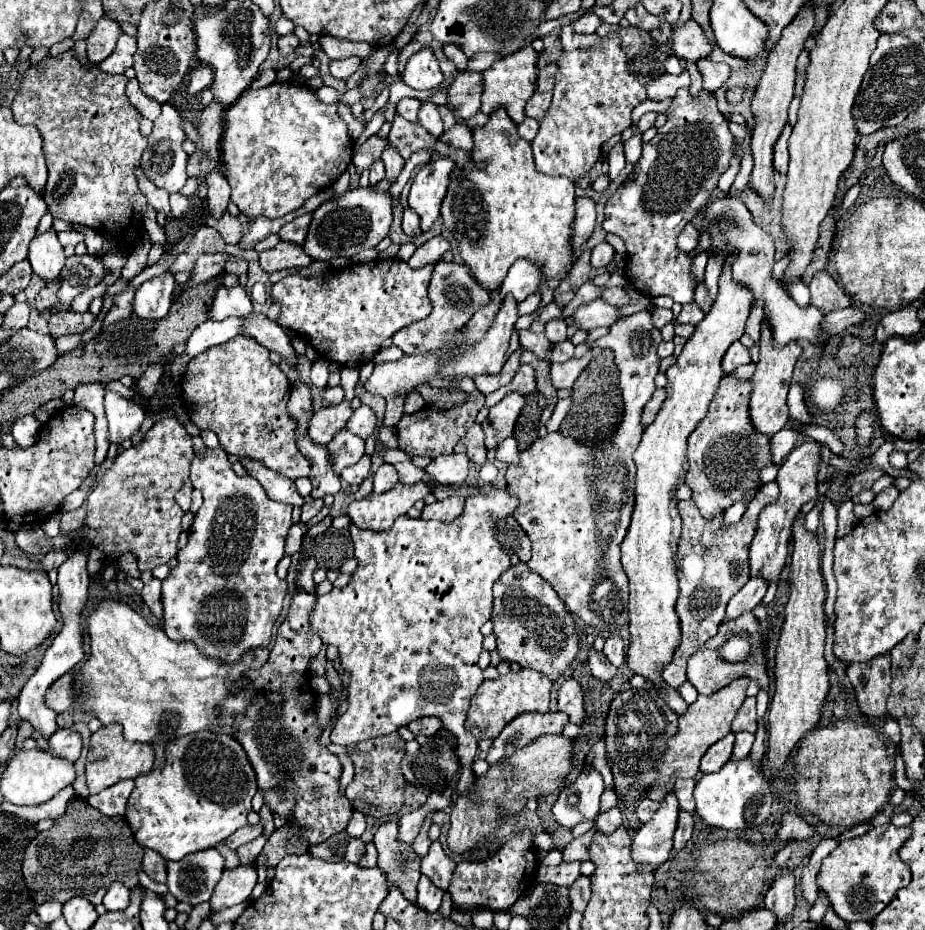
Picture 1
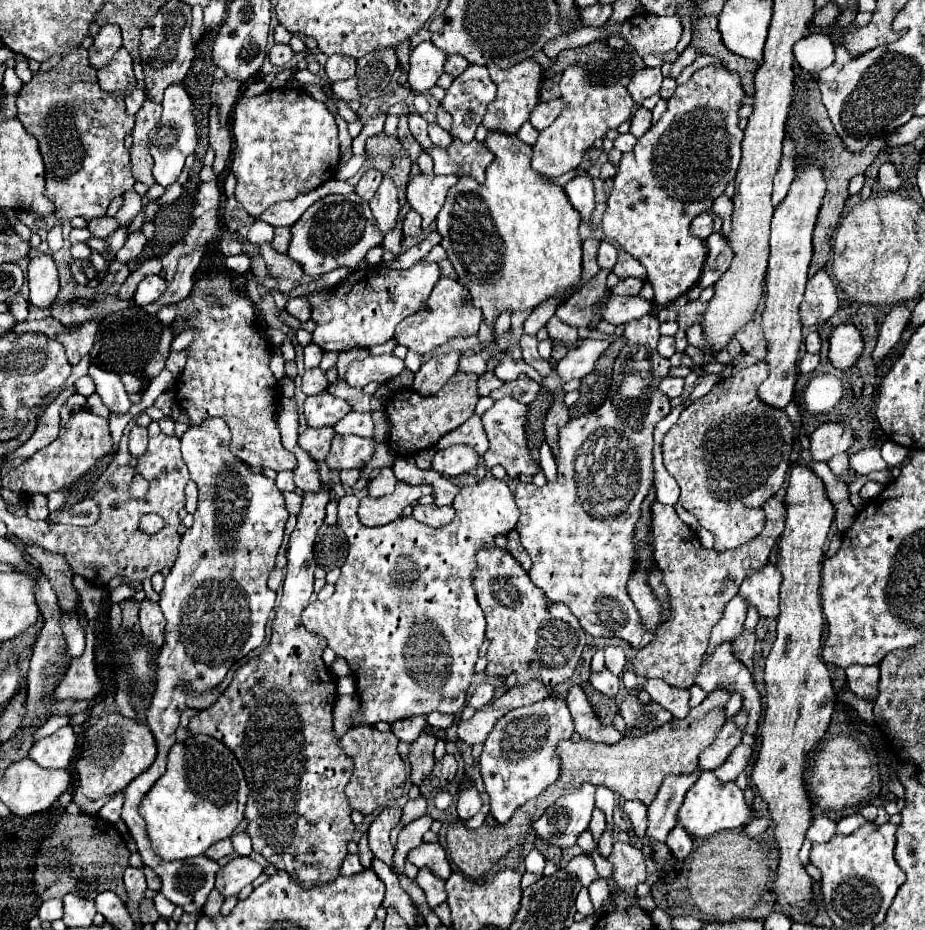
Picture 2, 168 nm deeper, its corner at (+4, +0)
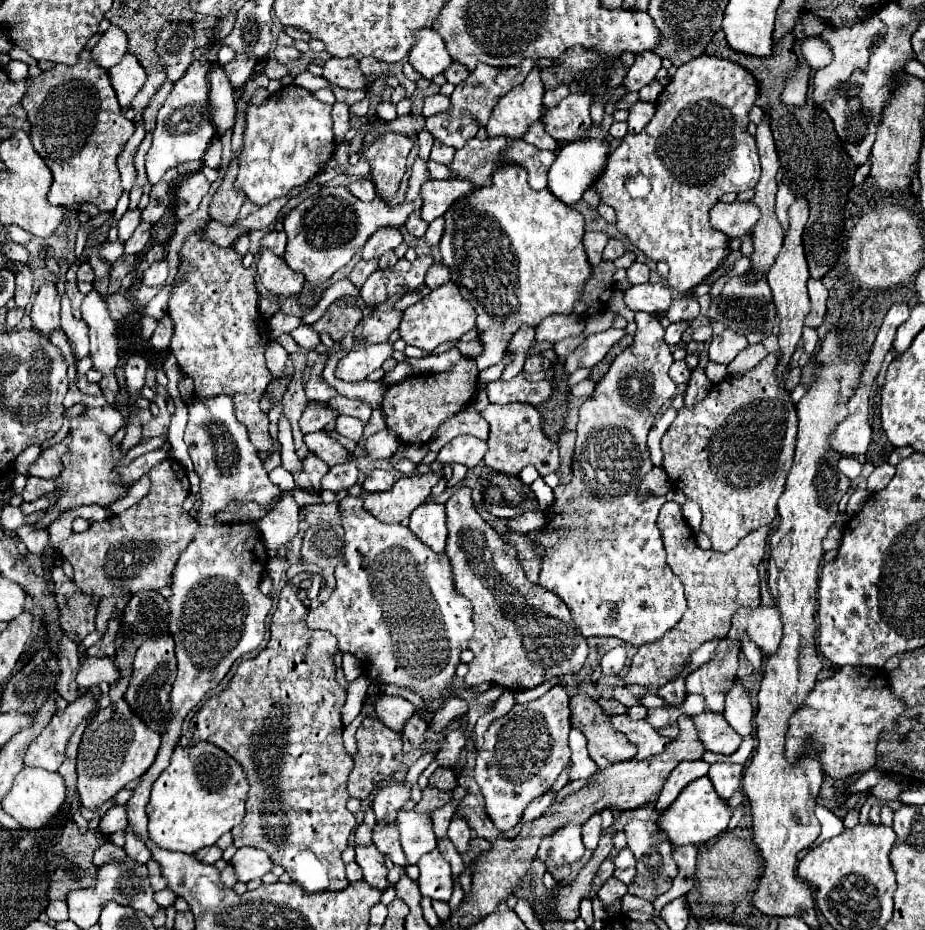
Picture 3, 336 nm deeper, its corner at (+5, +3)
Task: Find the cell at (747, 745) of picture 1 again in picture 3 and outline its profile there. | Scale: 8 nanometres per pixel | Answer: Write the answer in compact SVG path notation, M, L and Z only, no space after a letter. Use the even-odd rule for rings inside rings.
M715 762L711 764L711 782L719 796L725 800L731 798L731 794L741 786L743 766L741 764L729 764L729 762Z

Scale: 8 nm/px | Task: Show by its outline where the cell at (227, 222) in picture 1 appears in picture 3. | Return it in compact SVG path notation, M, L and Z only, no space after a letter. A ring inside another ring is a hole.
M203 172L187 176L177 184L177 188L175 188L177 212L175 214L179 220L193 214L199 208L199 202L209 192L209 186L211 186L211 182L203 176Z

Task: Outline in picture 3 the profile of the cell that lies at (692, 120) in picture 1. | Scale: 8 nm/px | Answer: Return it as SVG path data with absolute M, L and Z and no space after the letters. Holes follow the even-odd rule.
M697 56L677 68L657 100L653 120L639 134L627 134L607 158L607 168L597 180L601 202L615 208L617 230L653 262L667 262L667 286L689 292L701 284L729 254L729 238L711 228L707 212L727 192L751 190L759 180L759 156L747 132L749 110L757 98L755 78L741 66L715 56Z

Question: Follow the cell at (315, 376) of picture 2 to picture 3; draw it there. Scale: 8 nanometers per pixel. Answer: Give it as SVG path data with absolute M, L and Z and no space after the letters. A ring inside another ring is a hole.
M319 354L315 364L311 366L311 372L309 372L309 378L305 382L305 394L309 400L317 400L317 402L327 402L329 398L333 398L337 392L335 388L331 388L325 378L323 378L323 368L325 368L325 360L323 356Z

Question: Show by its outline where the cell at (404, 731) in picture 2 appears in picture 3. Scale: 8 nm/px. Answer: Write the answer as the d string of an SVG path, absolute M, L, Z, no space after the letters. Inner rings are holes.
M379 696L377 700L377 706L375 706L375 712L379 716L379 720L391 728L393 732L401 734L403 732L403 726L405 722L415 716L417 708L405 700L405 698L399 698L399 696Z

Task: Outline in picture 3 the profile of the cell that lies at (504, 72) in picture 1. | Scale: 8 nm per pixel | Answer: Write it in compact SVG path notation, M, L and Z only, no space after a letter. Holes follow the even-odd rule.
M533 68L525 82L515 86L507 96L499 100L493 108L487 134L489 136L507 136L507 138L521 138L527 132L529 124L537 122L543 114L543 82L539 78L539 68Z

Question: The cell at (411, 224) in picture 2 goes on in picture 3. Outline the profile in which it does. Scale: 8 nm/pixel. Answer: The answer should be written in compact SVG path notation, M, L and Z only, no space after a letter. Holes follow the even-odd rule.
M415 210L415 212L409 214L409 218L407 218L407 222L405 222L405 228L407 228L407 232L409 232L411 236L415 236L415 238L421 238L421 236L425 234L427 222L423 222L421 210Z

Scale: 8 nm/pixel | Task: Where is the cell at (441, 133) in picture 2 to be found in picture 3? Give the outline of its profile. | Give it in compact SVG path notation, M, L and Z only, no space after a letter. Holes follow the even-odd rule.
M435 140L435 142L433 142L431 160L439 162L439 164L451 164L453 154L455 154L455 150L453 150L451 146L445 146L445 144L443 144L443 142L439 142L439 140Z

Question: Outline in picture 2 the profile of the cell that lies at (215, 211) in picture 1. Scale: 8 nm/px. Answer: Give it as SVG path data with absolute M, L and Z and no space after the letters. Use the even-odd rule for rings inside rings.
M218 107L210 109L210 147L216 153L212 169L216 171L216 175L222 175L230 157L230 149L232 149L232 135L230 135L230 127L220 125Z

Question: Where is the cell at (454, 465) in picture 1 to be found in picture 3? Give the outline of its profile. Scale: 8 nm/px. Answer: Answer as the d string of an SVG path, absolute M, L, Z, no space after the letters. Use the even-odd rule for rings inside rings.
M459 436L447 442L439 454L437 462L441 464L463 464L467 468L475 468L487 452L487 444L473 436Z

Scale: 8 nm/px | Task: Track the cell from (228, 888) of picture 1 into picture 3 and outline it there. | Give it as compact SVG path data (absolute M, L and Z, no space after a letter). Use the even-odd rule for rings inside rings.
M239 848L229 864L233 866L235 878L239 882L261 880L261 876L267 874L273 866L267 852L263 852L259 848Z

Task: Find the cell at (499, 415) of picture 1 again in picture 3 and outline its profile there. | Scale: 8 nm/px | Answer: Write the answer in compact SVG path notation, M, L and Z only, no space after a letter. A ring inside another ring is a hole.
M489 404L483 412L483 418L491 426L489 434L489 450L485 454L485 464L497 472L503 472L507 476L519 476L519 472L525 466L537 468L541 476L547 476L549 472L555 472L559 468L559 450L557 444L545 438L541 430L541 414L531 406L531 404Z

